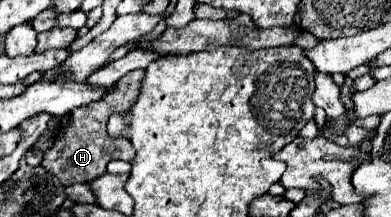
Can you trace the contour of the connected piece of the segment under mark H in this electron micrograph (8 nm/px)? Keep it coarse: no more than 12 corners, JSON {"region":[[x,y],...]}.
{"region":[[145,71],[127,73],[101,101],[73,109],[43,169],[67,187],[133,161],[107,121],[131,109]]}

